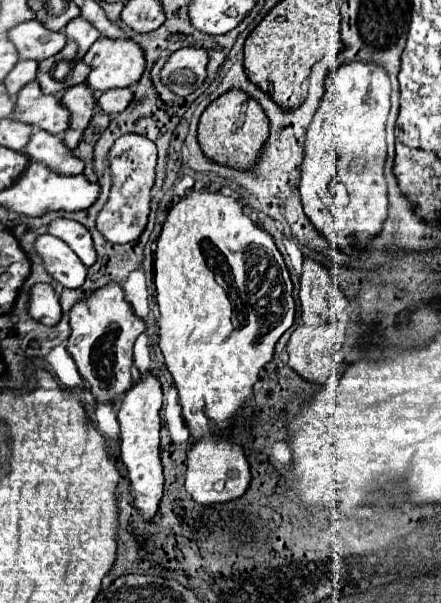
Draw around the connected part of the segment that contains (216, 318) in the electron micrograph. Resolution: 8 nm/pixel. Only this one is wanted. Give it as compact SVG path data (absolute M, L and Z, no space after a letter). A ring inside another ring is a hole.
M192 189L190 195L182 197L170 209L162 227L154 257L154 285L160 309L160 317L156 319L158 347L178 391L182 417L194 437L192 449L186 455L186 491L202 505L240 499L252 479L250 465L240 445L232 441L214 441L210 435L210 423L230 425L244 401L252 395L260 369L272 359L274 345L294 323L292 281L284 259L272 237L264 229L258 229L248 215L244 215L238 199L224 197L222 193Z

